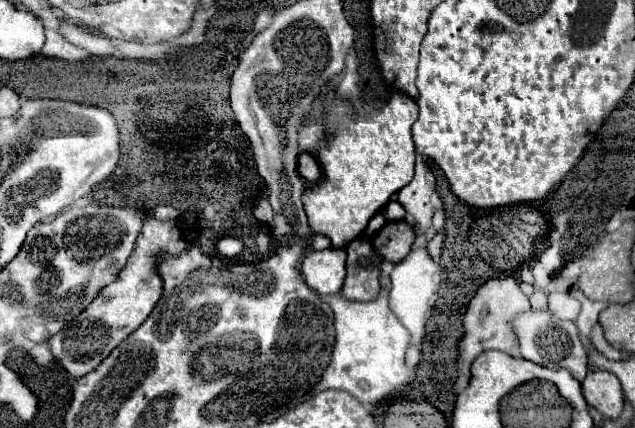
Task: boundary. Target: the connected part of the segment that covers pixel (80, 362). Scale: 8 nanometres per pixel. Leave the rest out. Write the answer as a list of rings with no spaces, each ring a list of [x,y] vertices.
[[[150,214],[144,216],[144,226],[136,240],[136,248],[130,254],[128,264],[118,274],[118,280],[102,288],[90,306],[78,314],[78,318],[74,318],[64,330],[48,340],[52,354],[60,360],[70,376],[84,376],[86,370],[94,370],[128,334],[142,326],[142,322],[152,312],[152,306],[158,304],[158,296],[162,296],[158,264],[166,254],[178,256],[184,248],[186,244],[174,220],[156,220]]]

